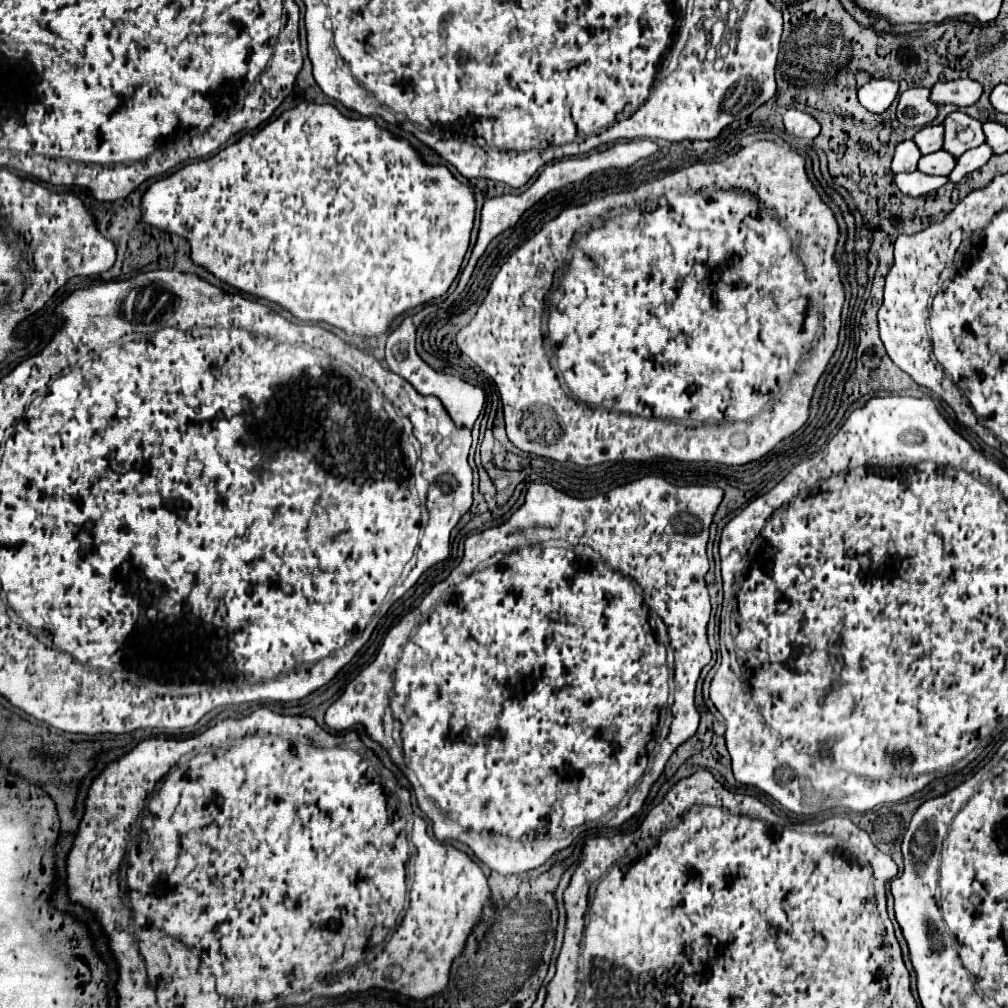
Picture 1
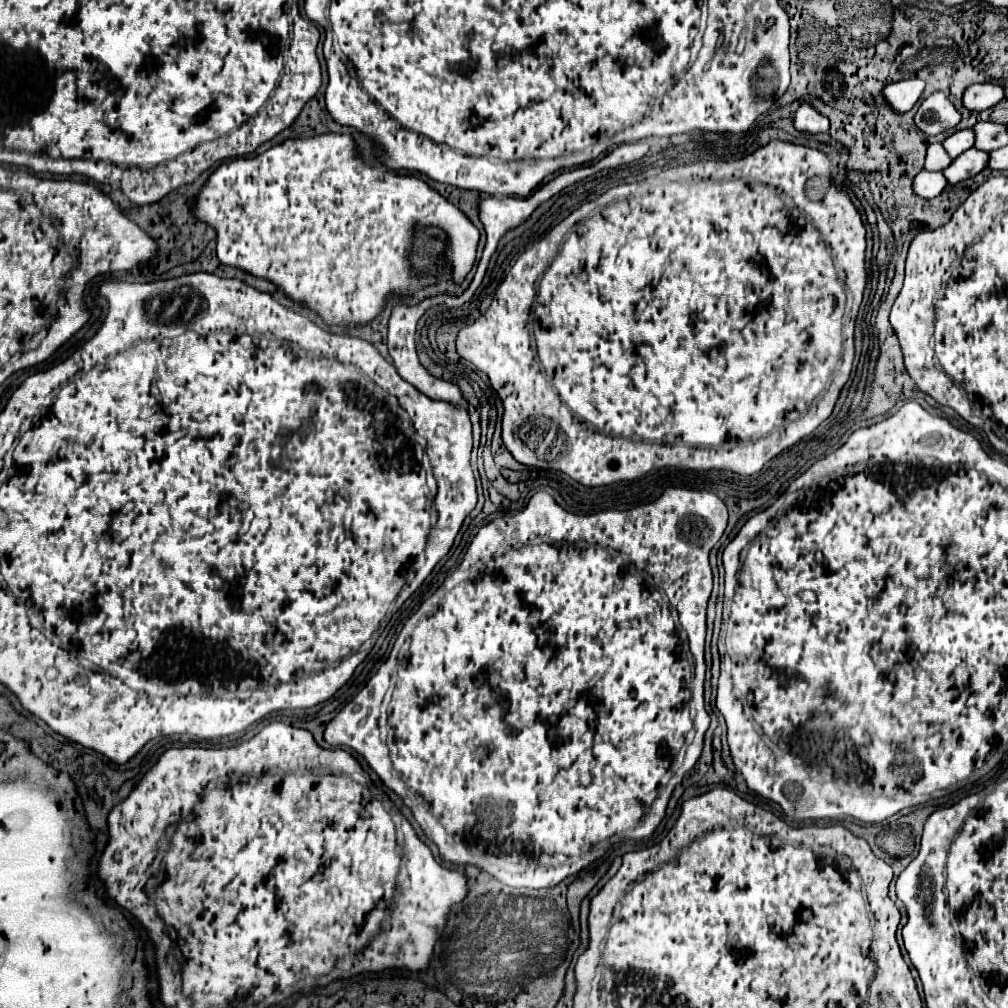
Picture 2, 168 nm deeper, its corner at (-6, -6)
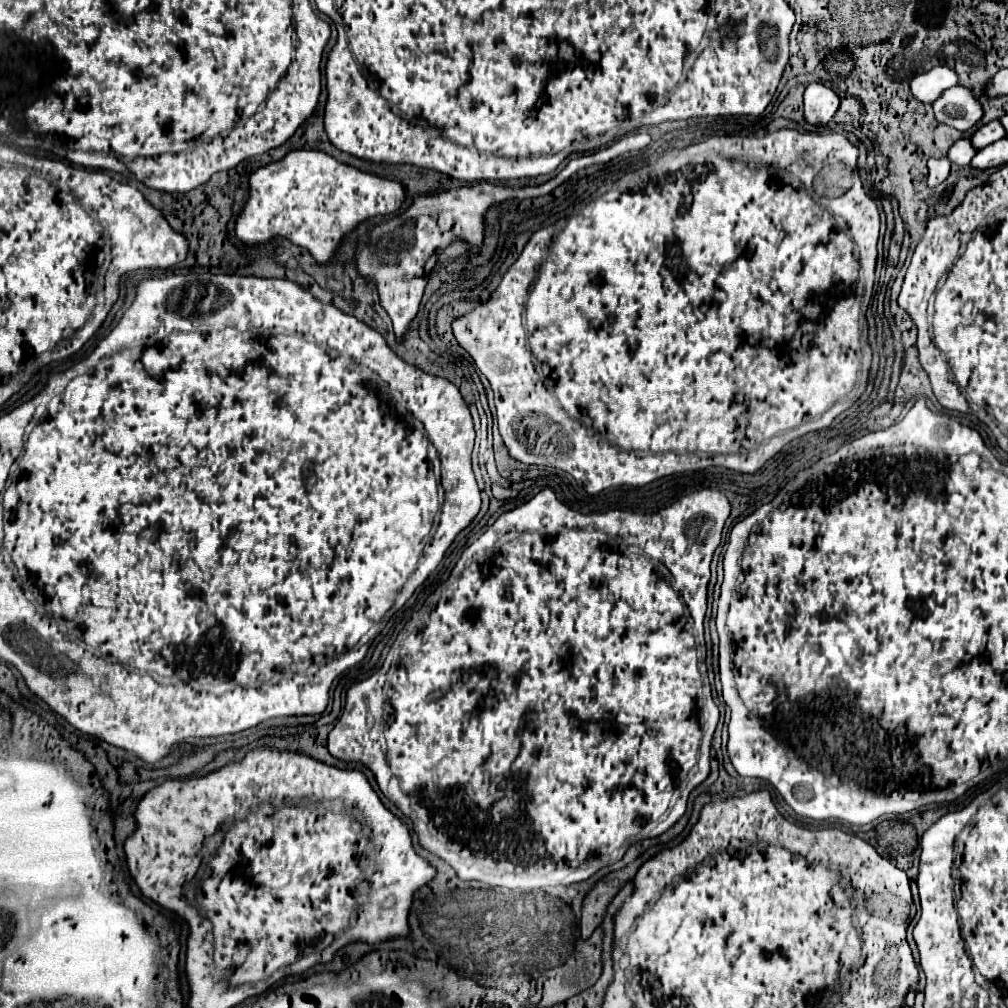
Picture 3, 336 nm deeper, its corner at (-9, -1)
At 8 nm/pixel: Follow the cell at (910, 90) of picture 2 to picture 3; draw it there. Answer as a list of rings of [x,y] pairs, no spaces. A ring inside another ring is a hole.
[[[934,66],[932,70],[928,72],[922,72],[918,74],[910,88],[912,88],[912,94],[916,100],[920,102],[926,102],[926,104],[932,104],[934,100],[940,98],[940,94],[952,86],[956,86],[960,80],[956,76],[956,72],[948,66]]]

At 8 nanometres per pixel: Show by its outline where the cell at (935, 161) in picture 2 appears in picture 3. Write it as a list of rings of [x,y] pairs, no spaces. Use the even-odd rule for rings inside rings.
[[[960,138],[954,142],[954,146],[948,150],[948,160],[958,164],[958,166],[966,166],[970,164],[970,160],[976,156],[978,148],[972,146],[970,138]]]

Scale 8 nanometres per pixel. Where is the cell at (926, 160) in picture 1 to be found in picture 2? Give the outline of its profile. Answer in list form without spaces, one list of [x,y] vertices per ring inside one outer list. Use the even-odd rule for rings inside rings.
[[[975,149],[963,151],[963,155],[959,155],[957,159],[953,159],[951,165],[943,171],[947,183],[949,185],[957,185],[959,181],[975,177],[979,171],[983,171],[987,167],[987,155],[989,153],[975,151]]]

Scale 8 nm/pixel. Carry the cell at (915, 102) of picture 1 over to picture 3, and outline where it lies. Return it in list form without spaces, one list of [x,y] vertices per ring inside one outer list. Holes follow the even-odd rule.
[[[954,86],[932,104],[936,120],[948,124],[956,130],[970,130],[974,128],[980,118],[984,116],[982,104],[978,102],[976,94],[966,86]]]

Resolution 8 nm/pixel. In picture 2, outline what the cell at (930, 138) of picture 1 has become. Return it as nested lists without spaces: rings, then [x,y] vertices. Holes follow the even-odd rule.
[[[961,129],[961,131],[955,131],[955,133],[951,133],[949,137],[945,137],[941,145],[943,145],[943,149],[947,151],[947,155],[949,155],[951,159],[955,159],[955,157],[959,157],[963,151],[967,151],[967,149],[973,147],[973,135],[971,135],[969,129]]]

